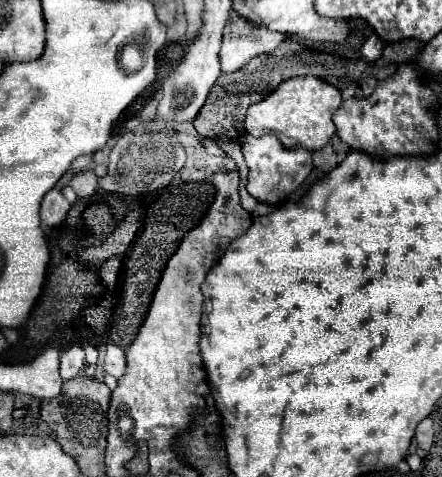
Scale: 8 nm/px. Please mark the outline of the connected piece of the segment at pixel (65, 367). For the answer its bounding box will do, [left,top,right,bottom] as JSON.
[60,345,86,381]

